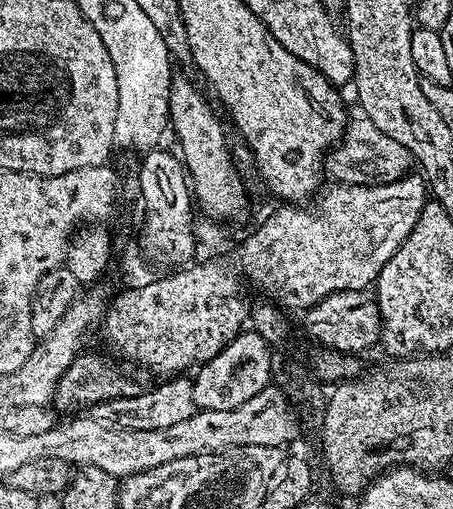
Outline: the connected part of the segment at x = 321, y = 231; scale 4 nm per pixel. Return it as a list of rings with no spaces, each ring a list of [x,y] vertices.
[[[406,173],[402,179],[390,183],[355,185],[333,181],[328,185],[329,188],[318,190],[308,205],[281,205],[278,211],[271,212],[265,224],[251,232],[241,247],[242,269],[258,279],[282,308],[308,309],[331,293],[372,288],[383,265],[391,261],[403,241],[407,241],[411,229],[415,229],[415,221],[419,221],[419,213],[427,202],[427,184],[417,173]]]

